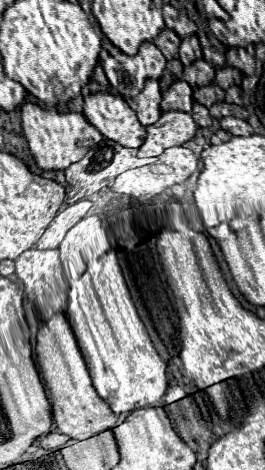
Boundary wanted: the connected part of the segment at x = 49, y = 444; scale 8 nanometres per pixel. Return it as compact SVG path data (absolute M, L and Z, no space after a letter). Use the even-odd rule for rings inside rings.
M52 430L48 436L44 436L42 438L42 442L40 442L40 446L42 448L46 448L46 450L60 450L60 448L64 448L64 444L68 442L70 438L68 436L64 436L62 432L58 432L58 430Z

